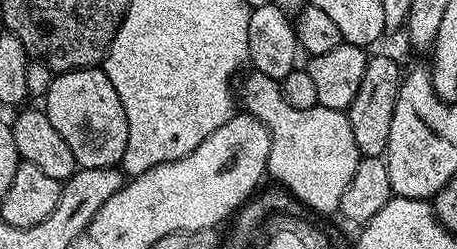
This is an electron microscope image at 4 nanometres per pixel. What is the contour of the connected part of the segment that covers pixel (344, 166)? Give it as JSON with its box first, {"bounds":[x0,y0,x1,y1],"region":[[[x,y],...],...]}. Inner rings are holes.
{"bounds":[240,72,360,214],"region":[[[250,72],[243,80],[240,106],[270,130],[270,155],[266,165],[269,177],[287,186],[290,189],[287,191],[311,211],[330,214],[334,210],[335,213],[341,207],[344,188],[352,184],[360,157],[349,117],[341,110],[319,105],[292,108],[292,104],[284,100],[281,85],[257,72]]]}

